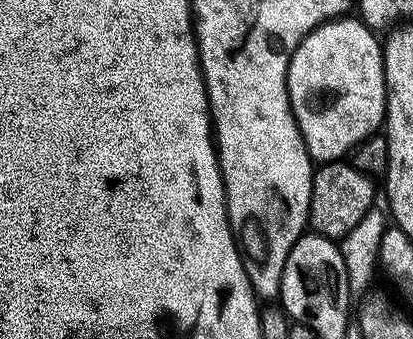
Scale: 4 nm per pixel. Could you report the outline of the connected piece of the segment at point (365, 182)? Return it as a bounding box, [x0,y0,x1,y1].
[309,161,376,241]

